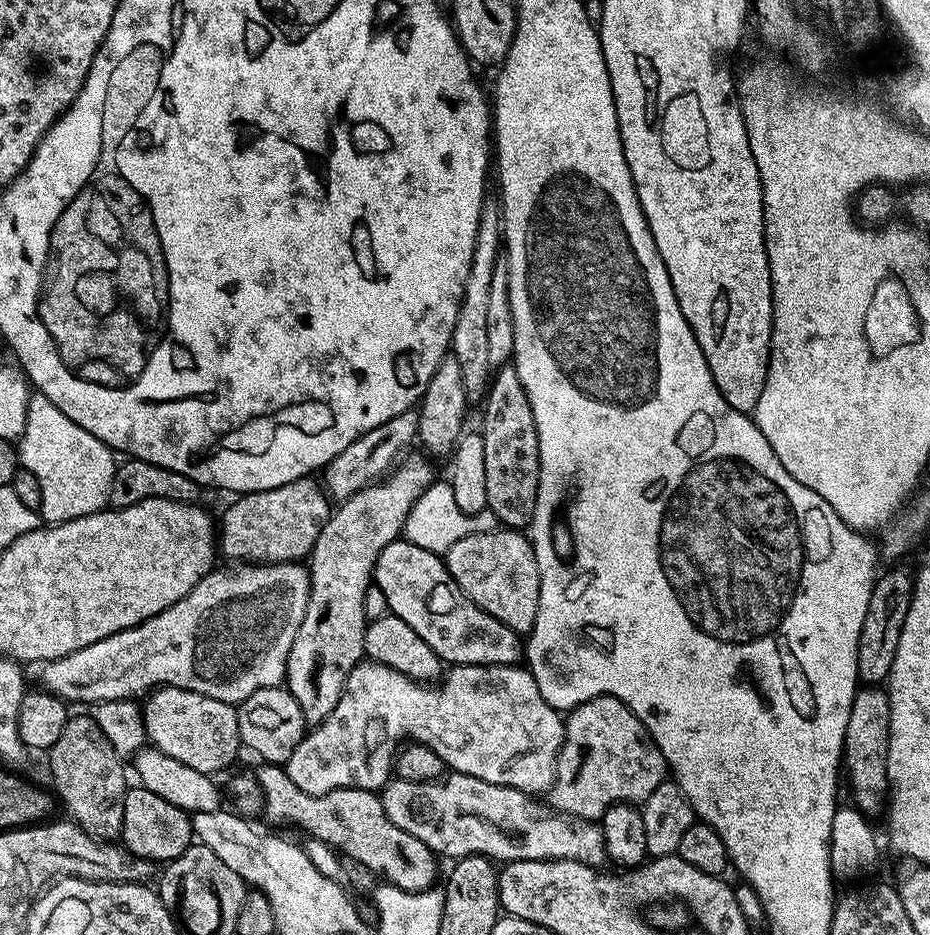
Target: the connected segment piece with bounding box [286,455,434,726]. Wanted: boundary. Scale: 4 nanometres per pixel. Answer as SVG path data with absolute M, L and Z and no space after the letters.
M411 456L401 459L385 479L343 501L329 516L326 526L322 526L322 534L318 534L318 542L312 548L310 563L307 565L310 598L304 611L302 626L298 634L294 634L294 642L290 646L290 671L286 677L286 689L298 700L308 726L321 724L326 718L330 718L342 698L346 678L361 663L366 627L364 599L368 586L373 583L372 570L376 566L378 554L386 550L390 542L401 539L412 504L424 489L433 484L431 466L426 461Z

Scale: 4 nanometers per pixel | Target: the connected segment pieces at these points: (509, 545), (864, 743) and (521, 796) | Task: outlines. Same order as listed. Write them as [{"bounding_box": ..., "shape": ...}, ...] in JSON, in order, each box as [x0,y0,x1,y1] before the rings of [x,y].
[{"bounding_box":[442,526,540,634],"shape":[[[499,526],[486,533],[470,533],[450,546],[442,559],[454,582],[486,614],[521,634],[527,634],[534,626],[540,601],[540,575],[532,541],[523,531]]]},{"bounding_box":[842,686,890,818],"shape":[[[864,686],[857,691],[854,702],[850,706],[850,722],[846,722],[846,738],[844,739],[844,754],[842,768],[848,772],[848,780],[852,783],[851,803],[861,810],[868,818],[874,818],[886,808],[886,797],[890,792],[888,782],[888,743],[890,742],[890,702],[888,693],[880,686]]]},{"bounding_box":[379,771,606,866],"shape":[[[449,771],[439,780],[426,782],[406,782],[399,778],[392,778],[384,785],[379,797],[386,810],[386,818],[390,818],[390,822],[394,822],[398,830],[406,830],[406,834],[414,834],[418,842],[422,842],[440,858],[487,856],[493,862],[577,860],[593,866],[600,866],[600,863],[606,860],[604,830],[599,823],[573,819],[548,806],[540,808],[539,802],[536,801],[539,799],[533,798],[527,792],[482,782],[482,778],[474,778],[461,772]]]}]

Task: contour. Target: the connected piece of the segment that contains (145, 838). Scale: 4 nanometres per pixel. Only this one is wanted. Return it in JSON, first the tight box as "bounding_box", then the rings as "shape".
{"bounding_box":[120,786,194,862],"shape":[[[132,786],[124,795],[120,836],[124,847],[134,854],[157,862],[171,862],[177,860],[194,843],[192,817],[149,788]]]}

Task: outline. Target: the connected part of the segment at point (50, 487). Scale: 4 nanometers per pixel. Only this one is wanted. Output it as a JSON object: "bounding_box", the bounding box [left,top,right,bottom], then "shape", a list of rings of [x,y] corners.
{"bounding_box":[18,395,118,524],"shape":[[[29,395],[26,426],[18,441],[18,455],[22,467],[30,470],[30,474],[38,478],[38,486],[42,486],[38,512],[48,524],[89,516],[108,504],[110,482],[118,463],[113,449],[94,438],[94,434],[82,430],[82,426],[70,422],[70,418],[50,402],[50,398]]]}

